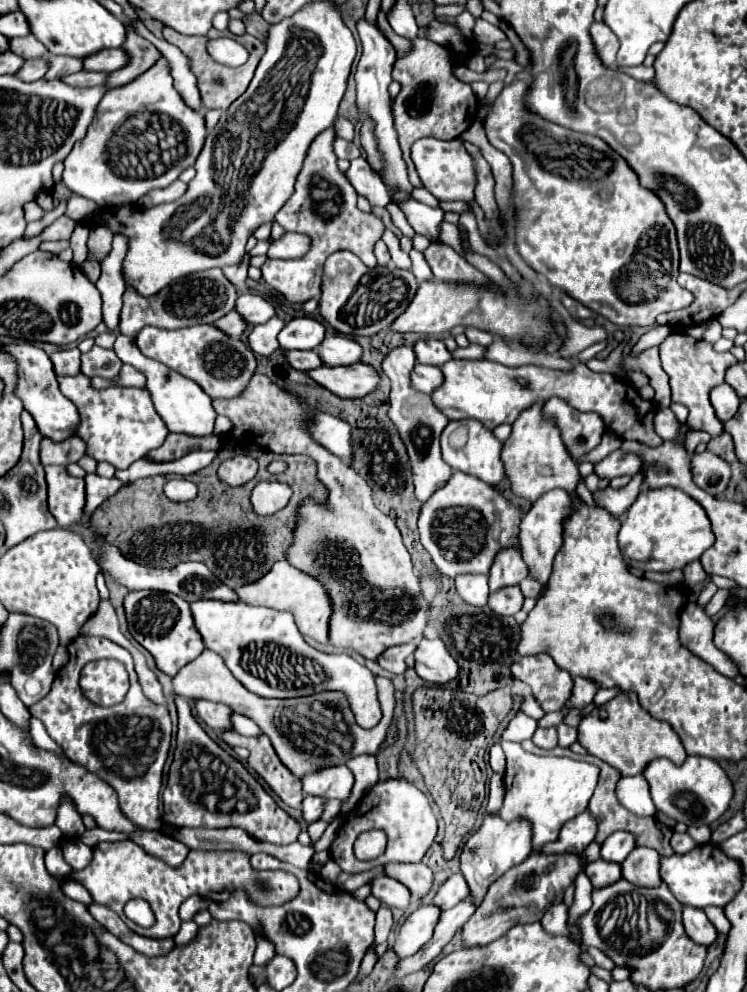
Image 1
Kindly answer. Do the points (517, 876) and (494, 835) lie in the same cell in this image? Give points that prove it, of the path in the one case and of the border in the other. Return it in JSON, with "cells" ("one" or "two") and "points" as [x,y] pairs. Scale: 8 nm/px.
{"cells":"two","points":[[475,908],[482,904],[492,883],[495,883],[512,867],[523,863],[533,852]]}

